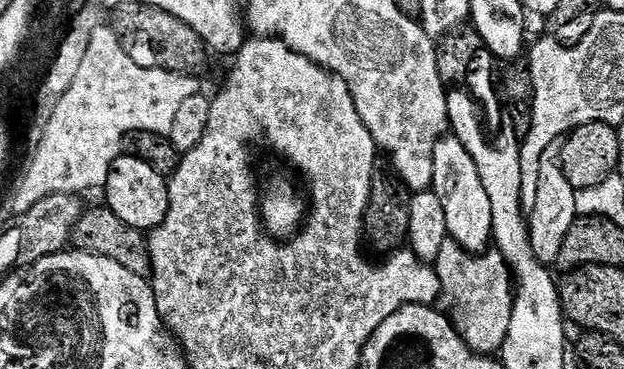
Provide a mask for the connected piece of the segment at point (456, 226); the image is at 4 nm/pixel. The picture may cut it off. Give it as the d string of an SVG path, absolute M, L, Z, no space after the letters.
M443 136L438 141L434 149L432 172L432 189L436 200L440 200L440 208L444 210L444 224L449 241L455 242L469 254L485 254L494 236L492 204L488 201L488 192L484 192L484 184L480 184L475 161L472 156L468 156L468 150L460 144L458 138Z

